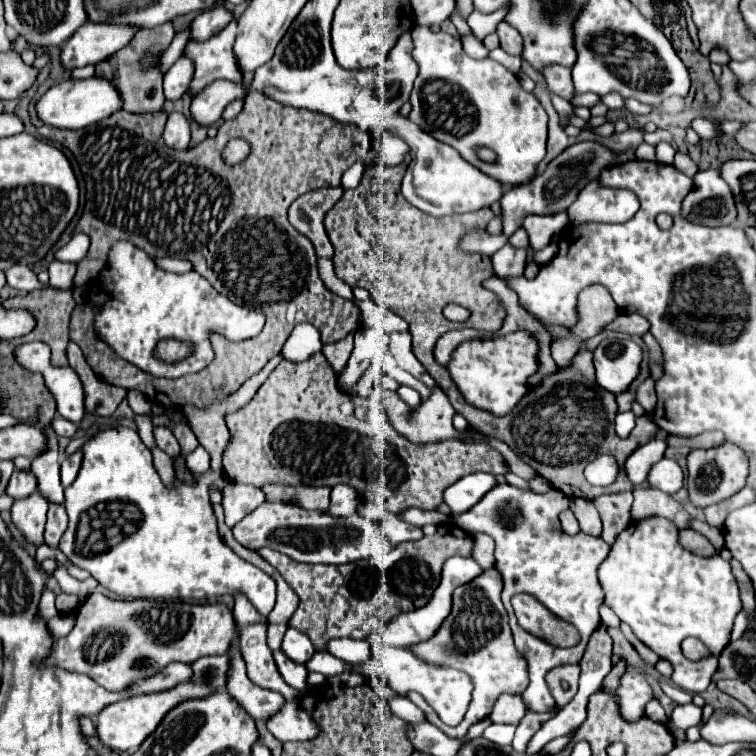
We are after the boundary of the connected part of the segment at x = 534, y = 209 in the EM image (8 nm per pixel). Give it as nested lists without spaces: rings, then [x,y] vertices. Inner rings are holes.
[[[579,142],[567,148],[567,152],[559,154],[543,174],[537,174],[531,184],[521,184],[521,188],[505,188],[501,202],[501,218],[503,218],[503,234],[509,238],[515,230],[523,226],[523,220],[529,214],[551,216],[567,210],[581,188],[585,188],[591,180],[599,176],[603,168],[611,164],[611,150],[603,148],[597,142]]]

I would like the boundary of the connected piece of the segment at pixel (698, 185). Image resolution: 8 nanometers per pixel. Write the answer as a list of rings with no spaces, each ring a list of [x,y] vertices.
[[[709,168],[703,172],[697,172],[693,178],[693,190],[683,200],[683,216],[691,222],[703,224],[703,226],[729,226],[737,220],[737,208],[733,200],[733,192],[729,184],[721,178],[719,168]]]

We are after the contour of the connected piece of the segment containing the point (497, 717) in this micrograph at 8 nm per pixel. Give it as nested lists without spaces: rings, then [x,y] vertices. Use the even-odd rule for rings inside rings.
[[[503,694],[503,696],[499,696],[499,700],[493,706],[491,720],[495,724],[513,724],[513,726],[517,726],[525,714],[527,714],[527,708],[525,708],[525,702],[523,702],[521,696]]]

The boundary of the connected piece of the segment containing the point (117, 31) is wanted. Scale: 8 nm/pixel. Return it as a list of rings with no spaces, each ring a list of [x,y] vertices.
[[[83,24],[71,40],[67,40],[61,62],[67,68],[79,68],[87,64],[97,64],[117,50],[125,48],[131,38],[139,32],[139,26],[131,24]]]

